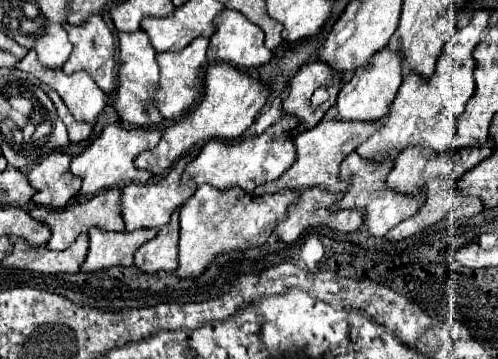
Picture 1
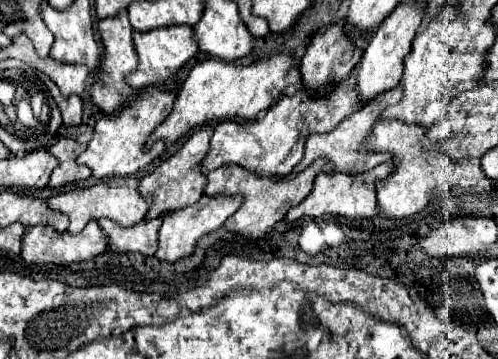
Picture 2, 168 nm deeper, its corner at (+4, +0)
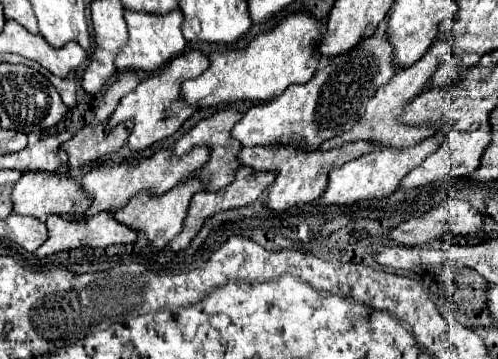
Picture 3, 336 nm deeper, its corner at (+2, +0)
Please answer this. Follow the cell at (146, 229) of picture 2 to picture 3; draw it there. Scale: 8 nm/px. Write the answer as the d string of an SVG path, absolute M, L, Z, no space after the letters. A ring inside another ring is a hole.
M195 179L183 181L177 187L173 187L171 191L163 193L163 195L151 195L151 193L139 193L135 195L135 199L129 201L127 207L121 207L119 211L115 211L115 219L145 233L147 239L151 241L153 247L163 249L175 235L179 235L181 231L181 221L187 215L187 207L189 207L189 199L197 193L203 191L203 187L199 187L199 183L195 183Z

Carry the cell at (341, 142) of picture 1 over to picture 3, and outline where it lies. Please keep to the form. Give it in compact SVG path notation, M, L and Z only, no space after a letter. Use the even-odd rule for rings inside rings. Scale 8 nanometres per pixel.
M435 41L429 47L429 51L417 63L413 63L411 67L407 67L407 71L399 71L389 83L385 83L383 87L379 87L379 91L375 93L375 97L367 103L365 115L357 121L357 125L351 131L325 141L321 145L321 149L333 149L333 147L339 147L343 143L351 143L351 141L359 141L359 139L363 139L363 141L377 141L379 147L397 147L397 149L403 149L403 147L411 147L413 143L419 143L419 141L427 139L429 135L433 135L435 133L435 125L431 125L431 127L407 127L407 125L399 123L397 117L403 113L403 107L407 103L411 103L411 99L415 99L419 93L425 91L427 83L431 81L431 75L437 71L439 63L443 63L441 61L443 55L447 55L447 43Z

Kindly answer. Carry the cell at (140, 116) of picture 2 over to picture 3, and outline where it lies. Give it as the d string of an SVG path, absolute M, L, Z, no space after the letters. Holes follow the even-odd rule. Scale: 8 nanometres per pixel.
M187 51L187 53L179 55L179 57L175 57L161 73L155 73L155 75L143 79L135 91L131 91L129 95L125 95L119 101L115 113L109 119L107 131L111 131L117 123L123 123L127 119L133 119L135 121L135 127L133 127L129 139L127 139L127 145L129 145L131 151L141 151L141 149L151 147L153 143L157 143L161 139L167 139L195 111L195 107L183 103L183 99L181 99L181 83L185 79L199 77L207 67L209 67L209 57L203 55L201 51Z

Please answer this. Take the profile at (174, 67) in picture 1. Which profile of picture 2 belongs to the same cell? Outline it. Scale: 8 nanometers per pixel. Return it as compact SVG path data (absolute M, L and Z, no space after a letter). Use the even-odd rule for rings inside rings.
M187 25L163 27L163 29L155 29L155 31L147 31L147 33L137 33L135 31L133 33L133 43L135 43L135 49L137 49L137 55L139 55L139 67L137 67L137 71L133 71L127 77L127 83L139 93L145 91L147 87L163 87L199 51L193 29L187 27Z

